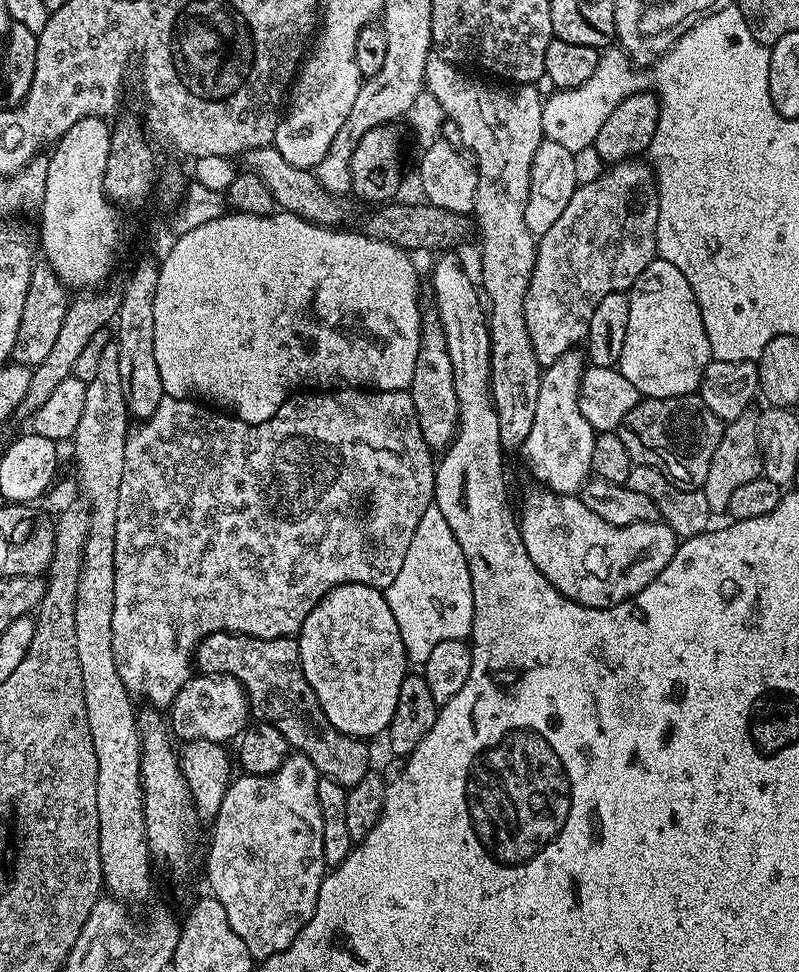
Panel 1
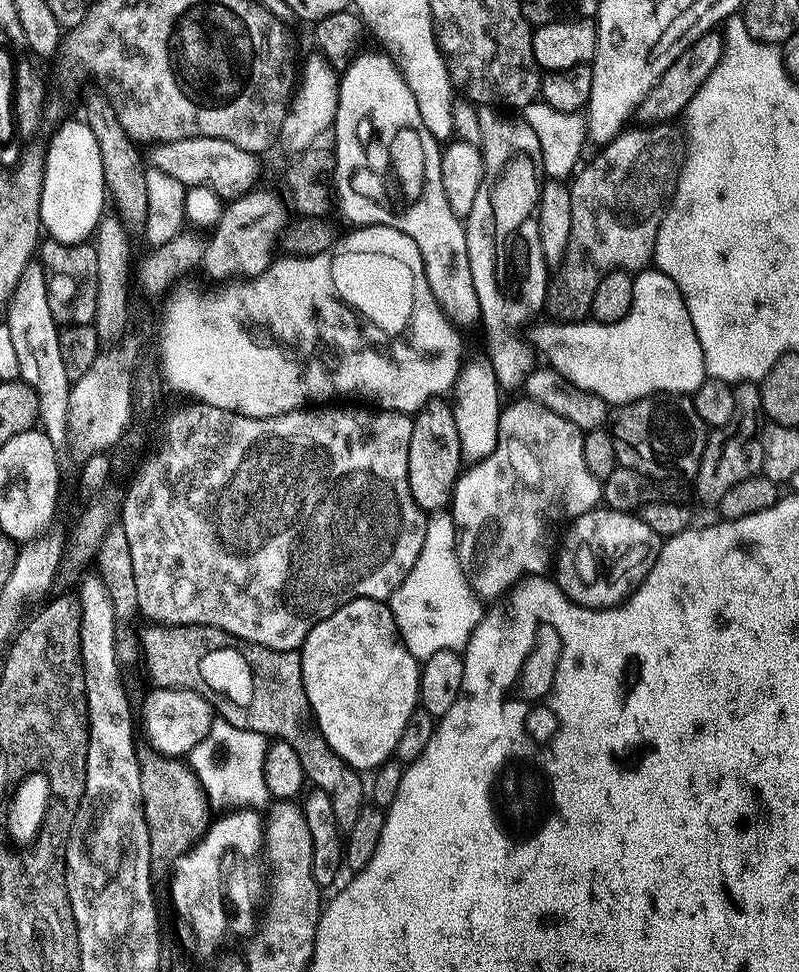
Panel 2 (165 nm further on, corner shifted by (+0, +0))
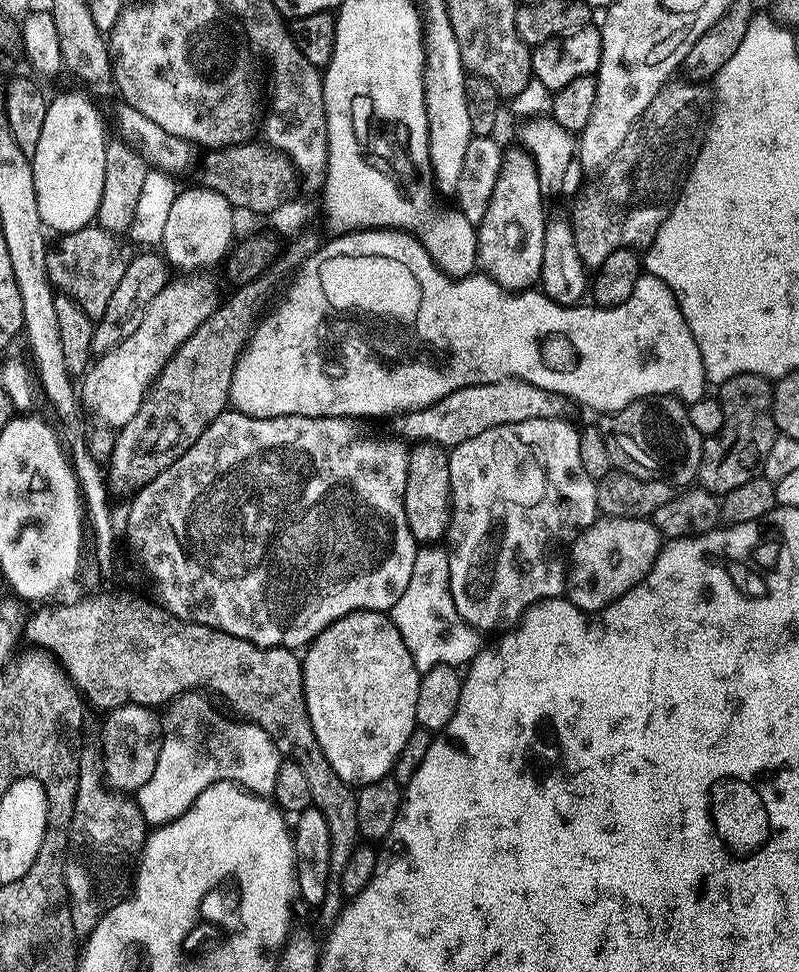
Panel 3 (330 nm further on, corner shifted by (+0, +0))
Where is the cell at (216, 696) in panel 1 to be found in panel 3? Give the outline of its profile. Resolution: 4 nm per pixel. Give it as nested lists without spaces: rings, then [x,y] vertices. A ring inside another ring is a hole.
[[[123,704],[120,708],[111,709],[104,720],[104,729],[100,732],[99,755],[102,757],[102,775],[109,789],[121,794],[135,793],[150,774],[154,774],[156,754],[158,751],[158,716],[151,707],[143,704]]]

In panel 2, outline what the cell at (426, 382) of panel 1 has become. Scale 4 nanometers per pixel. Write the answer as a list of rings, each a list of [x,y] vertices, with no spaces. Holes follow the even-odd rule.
[[[432,398],[415,413],[410,434],[408,481],[415,501],[425,513],[431,514],[449,507],[456,479],[462,471],[458,426],[454,422],[452,404],[444,398]]]

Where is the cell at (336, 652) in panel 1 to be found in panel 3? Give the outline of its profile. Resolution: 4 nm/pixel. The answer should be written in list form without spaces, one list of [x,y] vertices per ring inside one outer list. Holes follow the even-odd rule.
[[[351,612],[323,628],[302,656],[304,665],[304,697],[318,746],[326,754],[334,774],[342,782],[363,786],[378,782],[395,769],[398,754],[406,746],[406,738],[416,731],[418,686],[422,673],[414,666],[414,658],[392,621],[383,612]]]

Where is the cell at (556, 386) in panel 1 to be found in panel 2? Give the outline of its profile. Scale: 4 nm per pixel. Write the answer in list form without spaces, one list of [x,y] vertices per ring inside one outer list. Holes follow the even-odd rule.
[[[523,399],[514,401],[501,411],[494,450],[485,460],[461,471],[456,479],[456,489],[452,491],[450,511],[458,533],[456,553],[460,555],[472,589],[481,598],[499,597],[517,580],[547,573],[553,567],[554,549],[558,544],[556,527],[576,520],[602,500],[601,481],[586,470],[582,429],[539,401]]]

